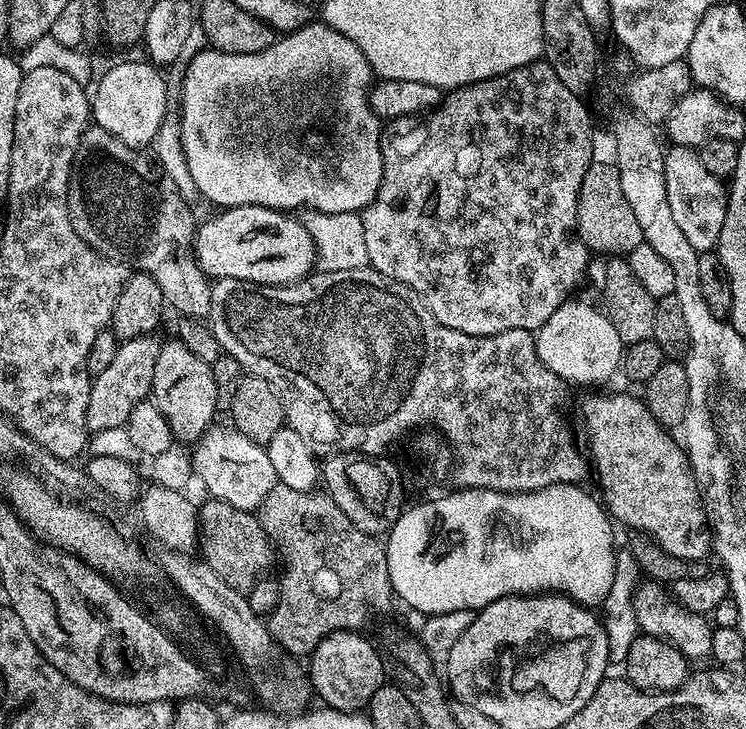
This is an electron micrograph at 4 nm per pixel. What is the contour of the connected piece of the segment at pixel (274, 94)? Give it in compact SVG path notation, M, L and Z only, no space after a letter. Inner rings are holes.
M309 22L294 31L281 35L270 46L266 46L266 50L258 50L258 54L226 54L222 50L211 46L204 46L201 52L196 52L192 56L192 61L184 68L184 81L180 84L180 148L184 151L184 164L188 167L188 176L192 179L192 184L209 200L212 204L217 204L217 209L237 208L238 206L266 206L267 208L278 208L281 210L296 210L299 204L305 204L305 209L314 212L325 212L326 214L346 214L347 212L363 213L365 208L370 206L370 202L376 200L378 194L378 186L382 186L382 170L384 163L382 162L382 120L376 115L369 100L369 93L374 83L374 73L372 66L366 54L362 54L362 50L353 40L346 38L346 34L342 34L338 30L323 22Z

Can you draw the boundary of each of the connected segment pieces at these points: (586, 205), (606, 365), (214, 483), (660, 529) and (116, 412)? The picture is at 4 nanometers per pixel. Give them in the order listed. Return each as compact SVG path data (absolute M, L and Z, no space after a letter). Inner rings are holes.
M594 162L586 170L586 178L582 178L582 190L578 194L576 235L588 247L589 253L610 252L608 254L614 258L645 243L642 226L638 226L638 218L634 218L634 210L630 210L630 202L626 202L626 194L622 194L622 178L615 163Z
M569 299L547 319L535 333L536 357L552 373L570 384L602 384L616 372L623 363L623 340L607 315L586 303Z
M213 423L205 429L204 436L191 451L195 479L204 483L209 497L230 502L230 506L238 506L238 510L256 512L278 483L274 465L268 457L268 449L265 445L246 438L246 434L242 434L234 426L220 423Z
M624 392L586 397L580 404L580 416L588 435L586 452L594 476L596 472L596 480L600 483L599 495L609 517L617 525L625 524L636 532L645 532L651 543L662 546L662 550L674 554L674 558L703 561L704 555L712 552L712 530L704 514L700 487L692 477L692 467L688 465L688 454L677 441L676 444L672 441L673 433L652 417L639 395L627 396Z
M147 334L121 342L118 354L114 354L110 361L110 367L102 370L102 374L92 376L90 406L86 406L89 433L125 427L134 406L149 397L154 382L154 365L158 363L161 346L161 341L155 338L155 335Z

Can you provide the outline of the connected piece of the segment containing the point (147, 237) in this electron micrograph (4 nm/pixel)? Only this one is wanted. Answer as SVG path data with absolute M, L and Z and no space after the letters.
M90 126L80 134L80 145L74 154L72 173L68 179L68 213L70 222L82 238L102 256L119 260L133 269L150 274L158 282L165 305L177 308L181 317L204 320L210 310L212 284L196 260L194 241L198 220L192 217L186 201L180 197L176 184L164 180L164 172L148 157L149 153L126 146L112 133Z

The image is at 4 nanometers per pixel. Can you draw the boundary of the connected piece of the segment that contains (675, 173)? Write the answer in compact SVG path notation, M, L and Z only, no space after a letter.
M669 147L664 153L664 173L666 198L674 213L674 222L678 222L682 234L686 234L686 239L696 252L713 251L718 234L722 234L722 222L726 222L728 188L725 181L702 166L699 151L695 148Z

